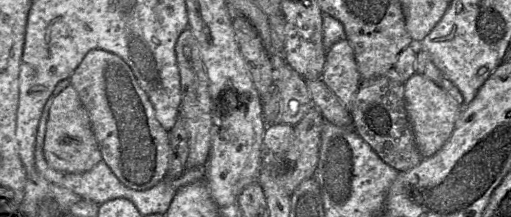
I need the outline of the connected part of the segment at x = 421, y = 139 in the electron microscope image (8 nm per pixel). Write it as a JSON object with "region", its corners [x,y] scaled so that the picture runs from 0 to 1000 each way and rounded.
{"region":[[[816,336],[806,346],[791,382],[791,465],[796,535],[824,724],[838,728],[847,719],[869,673],[885,622],[892,558],[904,512],[904,484],[896,484],[890,461],[853,382]]]}

